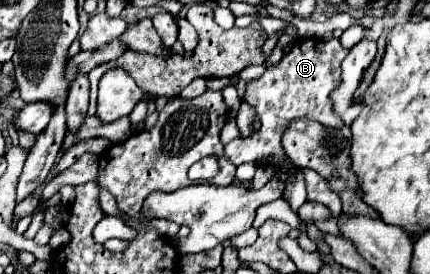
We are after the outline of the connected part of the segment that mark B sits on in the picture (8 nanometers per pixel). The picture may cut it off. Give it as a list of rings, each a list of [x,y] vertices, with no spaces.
[[[314,38],[300,40],[294,44],[292,52],[284,56],[280,64],[276,64],[274,68],[268,68],[262,78],[248,82],[244,100],[260,116],[262,128],[260,132],[252,134],[246,140],[236,138],[230,144],[226,144],[224,156],[236,166],[246,162],[264,164],[269,159],[268,156],[274,156],[274,160],[278,162],[282,160],[288,162],[288,158],[284,156],[282,144],[280,144],[280,134],[288,126],[290,120],[310,118],[326,126],[342,126],[342,118],[336,114],[330,94],[340,84],[340,64],[346,58],[346,54],[348,50],[340,44],[338,38],[332,38],[328,42],[314,40]]]

